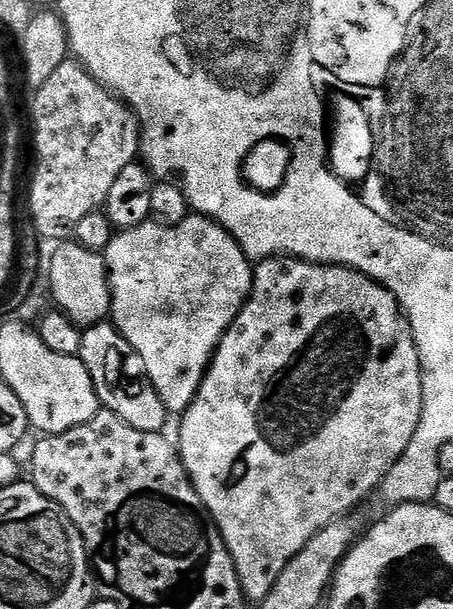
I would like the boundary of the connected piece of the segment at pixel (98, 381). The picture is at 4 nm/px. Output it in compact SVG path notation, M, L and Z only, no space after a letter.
M112 322L97 323L82 330L79 358L83 365L87 365L87 373L91 373L95 393L104 410L123 417L127 425L143 429L143 433L166 430L165 422L171 419L171 413L163 405L155 385L151 385L147 369L143 365L143 357L139 357L135 349L131 349L131 345L118 333Z

